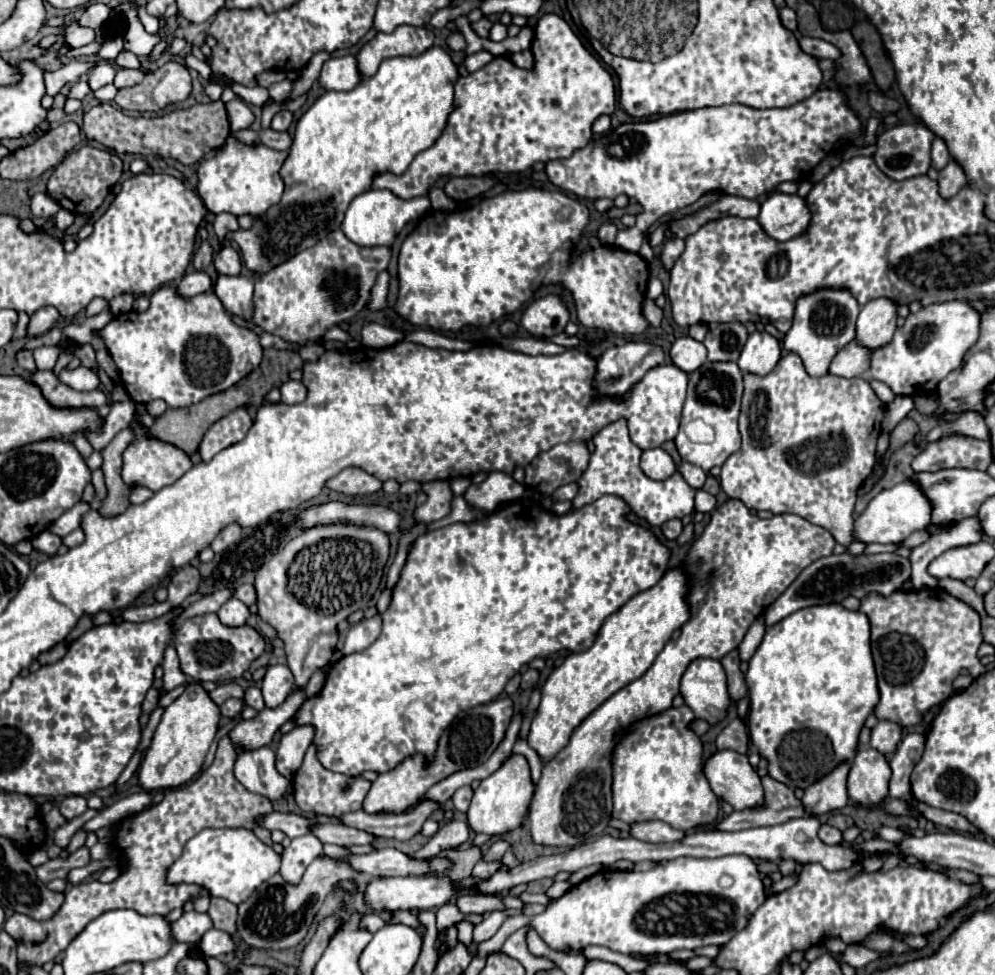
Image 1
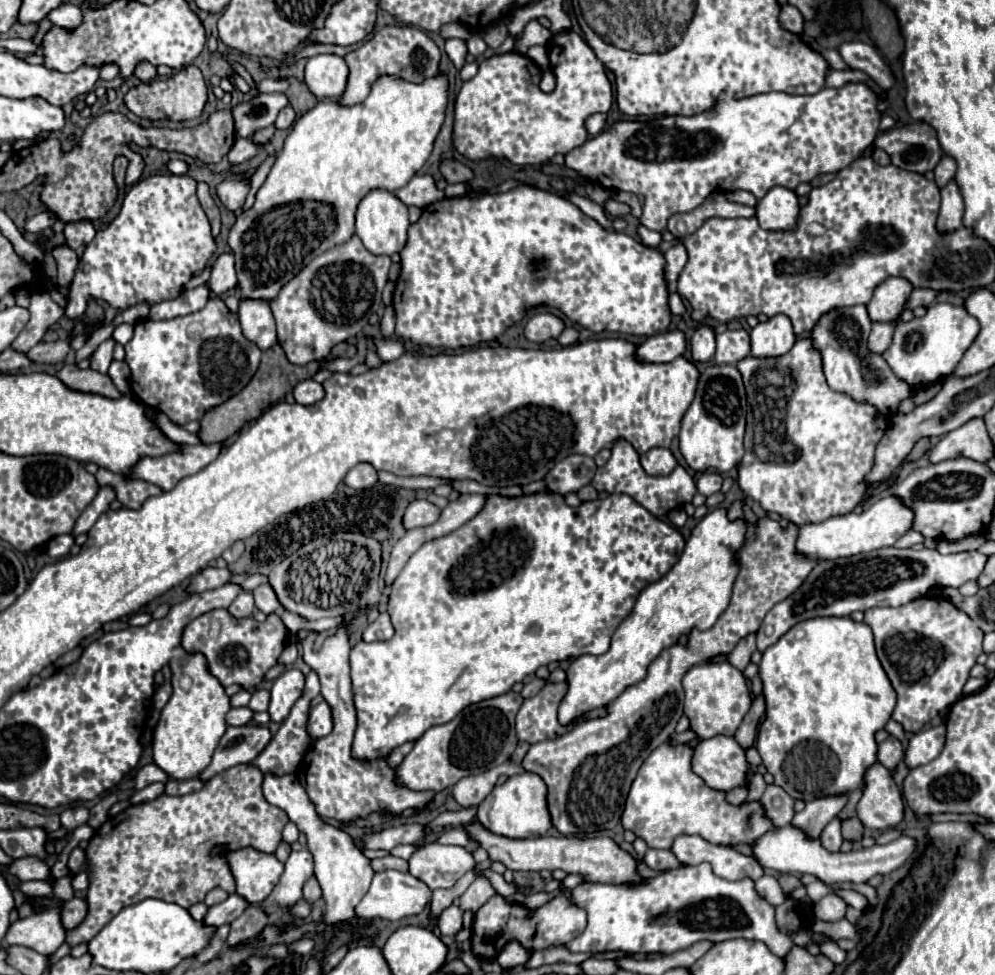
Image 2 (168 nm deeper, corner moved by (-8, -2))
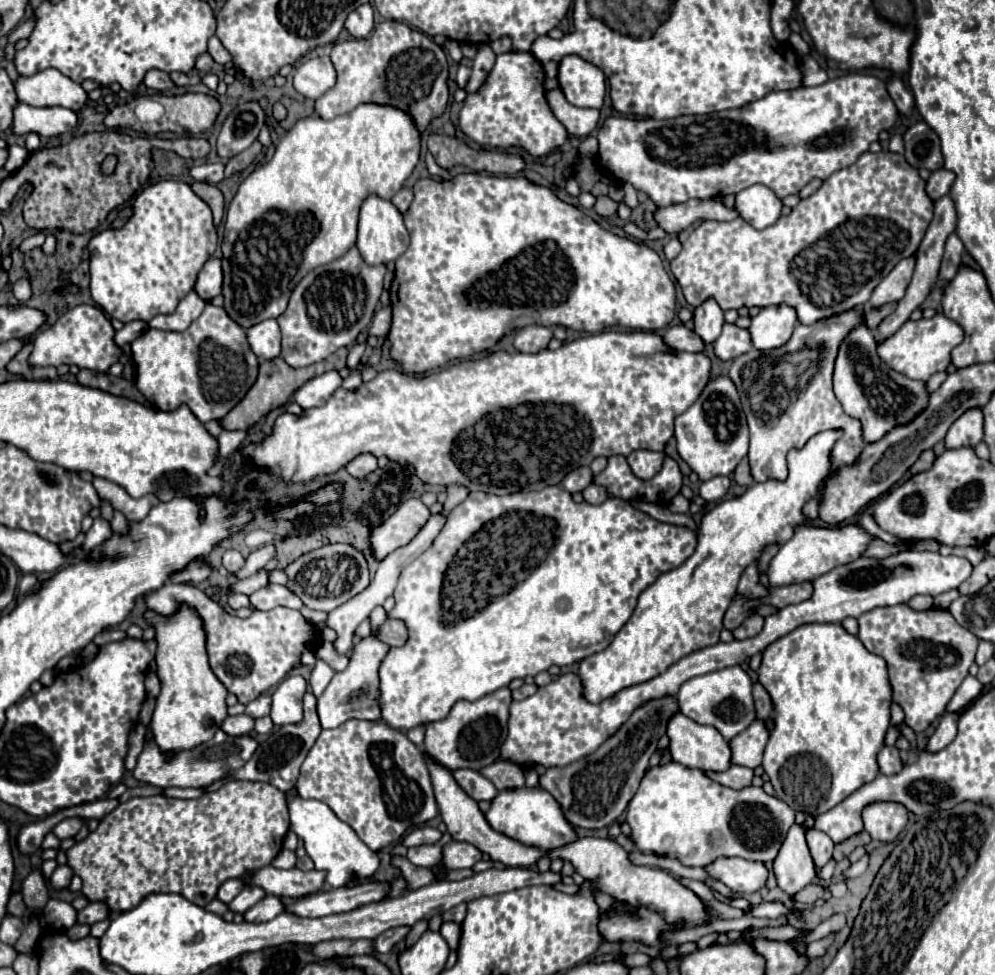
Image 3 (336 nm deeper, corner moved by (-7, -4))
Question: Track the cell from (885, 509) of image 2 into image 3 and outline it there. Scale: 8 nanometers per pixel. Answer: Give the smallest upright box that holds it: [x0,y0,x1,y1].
[768,523,876,585]

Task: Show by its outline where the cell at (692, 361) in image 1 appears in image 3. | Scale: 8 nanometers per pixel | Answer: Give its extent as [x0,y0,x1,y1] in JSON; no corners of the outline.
[694,299,724,343]

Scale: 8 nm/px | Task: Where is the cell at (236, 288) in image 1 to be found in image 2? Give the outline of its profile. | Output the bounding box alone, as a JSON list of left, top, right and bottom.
[239,301,277,351]

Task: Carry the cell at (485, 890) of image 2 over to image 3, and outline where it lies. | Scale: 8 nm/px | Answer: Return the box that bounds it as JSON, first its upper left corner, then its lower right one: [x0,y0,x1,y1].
[444,903,466,923]

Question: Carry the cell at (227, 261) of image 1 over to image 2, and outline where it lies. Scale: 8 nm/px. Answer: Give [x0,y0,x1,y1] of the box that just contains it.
[207,253,237,295]

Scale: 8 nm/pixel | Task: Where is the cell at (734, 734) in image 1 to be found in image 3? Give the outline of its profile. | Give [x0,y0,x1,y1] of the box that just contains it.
[752,683,772,721]

